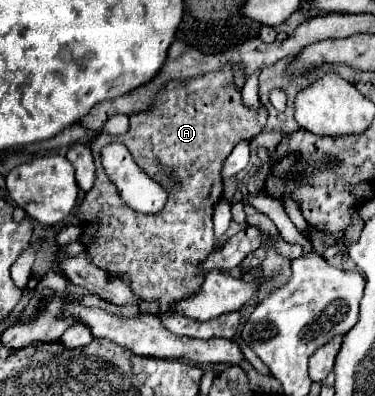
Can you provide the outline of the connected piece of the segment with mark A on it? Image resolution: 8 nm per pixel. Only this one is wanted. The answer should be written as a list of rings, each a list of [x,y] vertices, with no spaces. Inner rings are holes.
[[[225,64],[219,72],[201,78],[169,80],[147,110],[129,116],[127,134],[111,136],[101,132],[91,142],[97,172],[93,188],[85,192],[83,204],[77,210],[77,218],[83,224],[79,240],[97,268],[113,276],[129,276],[133,292],[147,302],[157,302],[165,328],[175,334],[235,340],[241,332],[241,312],[227,312],[201,322],[175,314],[169,308],[193,296],[205,280],[201,264],[213,252],[213,208],[223,196],[223,162],[237,142],[251,142],[265,124],[267,108],[261,106],[255,110],[243,104],[231,64]],[[109,142],[123,142],[137,166],[167,188],[167,204],[161,212],[141,214],[131,208],[121,208],[121,198],[112,192],[116,186],[101,168],[99,152]]]

